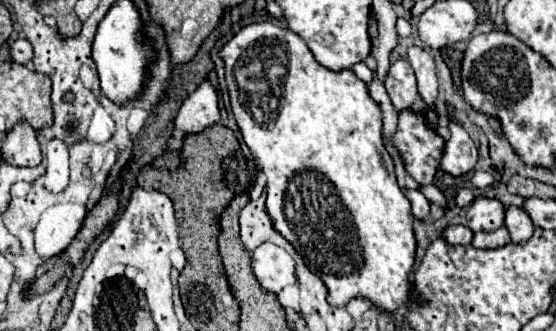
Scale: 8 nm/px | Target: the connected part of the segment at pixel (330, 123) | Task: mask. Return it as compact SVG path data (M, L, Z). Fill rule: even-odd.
M256 22L256 24L244 26L240 32L236 32L218 50L218 56L224 60L230 106L232 106L236 124L242 132L242 138L244 138L246 146L250 148L252 156L256 158L258 166L262 168L262 172L268 178L266 210L274 220L274 228L296 248L296 252L304 258L306 266L316 276L320 276L324 280L324 284L328 286L328 302L332 306L346 306L350 302L350 298L364 296L364 298L372 300L376 306L380 306L382 310L388 310L388 312L394 312L396 308L406 304L410 300L410 294L408 294L408 290L410 290L410 270L414 266L414 250L416 250L416 240L414 240L414 232L412 232L412 220L414 218L410 214L408 198L402 194L402 190L396 184L392 160L390 160L390 166L382 160L382 154L380 154L380 148L378 148L380 146L378 142L382 142L382 112L380 112L378 104L370 98L368 86L360 78L356 78L356 74L350 72L350 70L330 72L328 68L324 68L322 64L318 64L314 60L314 56L308 50L306 42L298 34L294 34L288 28L280 28L272 22Z

